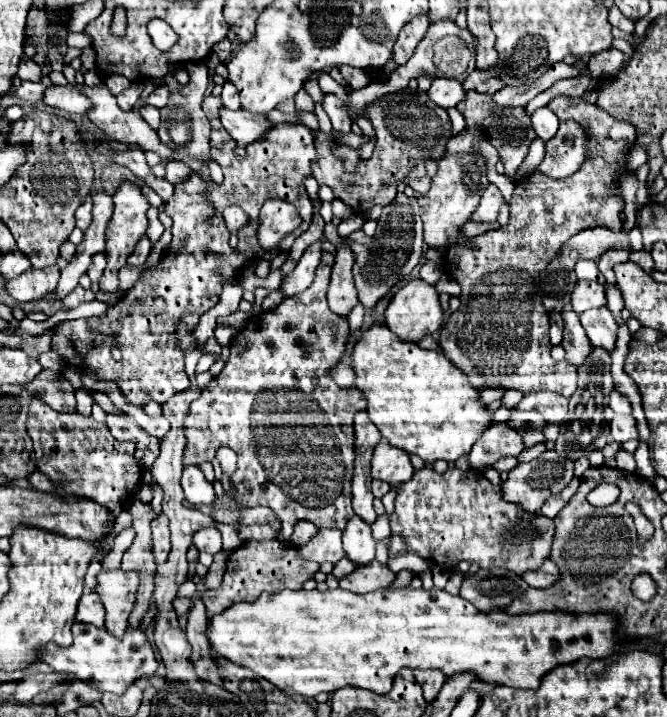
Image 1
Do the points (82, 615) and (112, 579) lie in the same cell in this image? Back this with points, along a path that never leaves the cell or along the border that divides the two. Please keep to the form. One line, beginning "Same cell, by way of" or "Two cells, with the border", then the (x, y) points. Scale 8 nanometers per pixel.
Two cells, with the border (93, 591), (99, 595), (101, 604), (103, 604), (104, 606), (106, 612), (105, 625)

